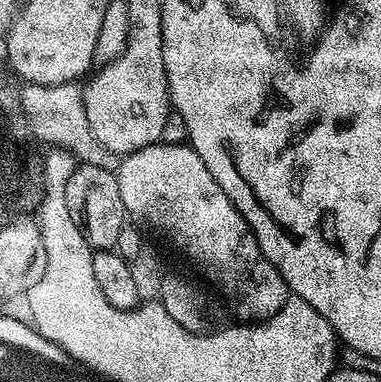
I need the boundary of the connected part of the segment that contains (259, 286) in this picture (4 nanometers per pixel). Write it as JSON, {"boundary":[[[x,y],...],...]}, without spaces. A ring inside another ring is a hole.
{"boundary":[[[153,142],[150,146],[143,146],[124,155],[118,161],[115,173],[126,215],[138,223],[146,222],[153,230],[162,230],[166,240],[175,249],[182,250],[221,289],[221,294],[229,301],[230,308],[241,317],[238,319],[269,318],[275,312],[279,312],[279,308],[283,308],[285,299],[291,294],[283,276],[265,259],[247,220],[243,220],[235,204],[231,204],[227,192],[223,192],[223,188],[215,184],[215,176],[207,172],[207,164],[199,160],[192,146]]]}

